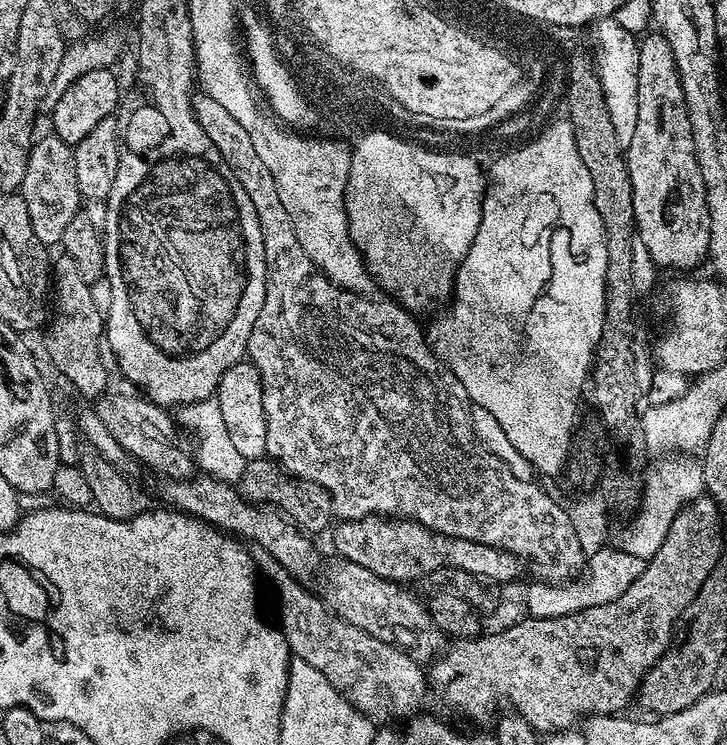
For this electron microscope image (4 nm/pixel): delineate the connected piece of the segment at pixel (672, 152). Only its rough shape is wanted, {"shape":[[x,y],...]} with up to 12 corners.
{"shape":[[639,45],[626,145],[638,240],[661,269],[710,256],[678,66]]}

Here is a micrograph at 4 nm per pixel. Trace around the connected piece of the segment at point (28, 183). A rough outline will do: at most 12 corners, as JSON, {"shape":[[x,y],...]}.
{"shape":[[35,141],[18,194],[45,246],[82,211],[73,145]]}

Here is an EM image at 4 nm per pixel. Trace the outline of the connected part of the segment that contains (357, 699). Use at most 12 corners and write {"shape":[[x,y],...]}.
{"shape":[[264,548],[288,651],[368,719],[424,700],[404,650],[330,611]]}

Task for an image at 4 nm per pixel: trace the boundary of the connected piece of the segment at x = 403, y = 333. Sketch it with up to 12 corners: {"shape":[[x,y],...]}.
{"shape":[[192,101],[254,202],[266,453],[341,521],[416,520],[541,581],[569,516],[474,434],[391,299],[298,242],[249,125]]}

